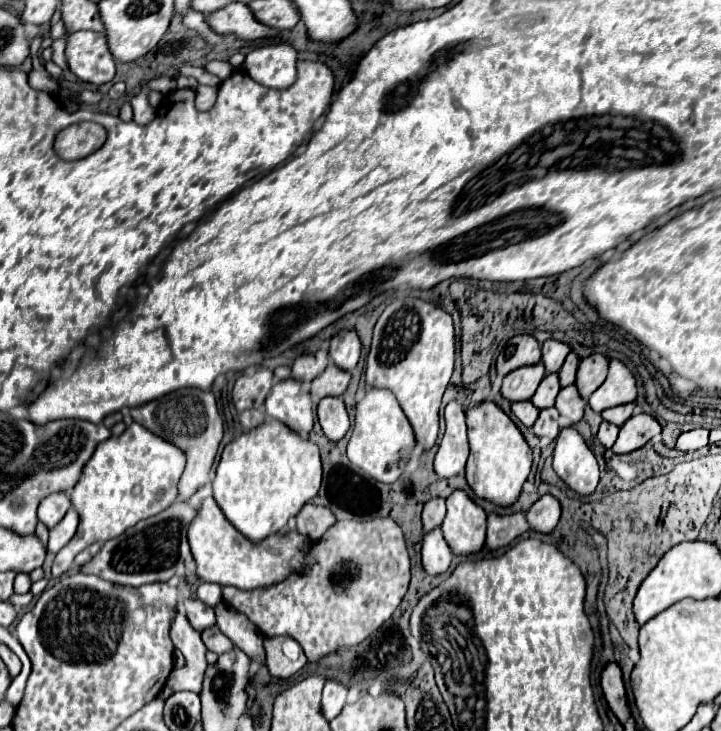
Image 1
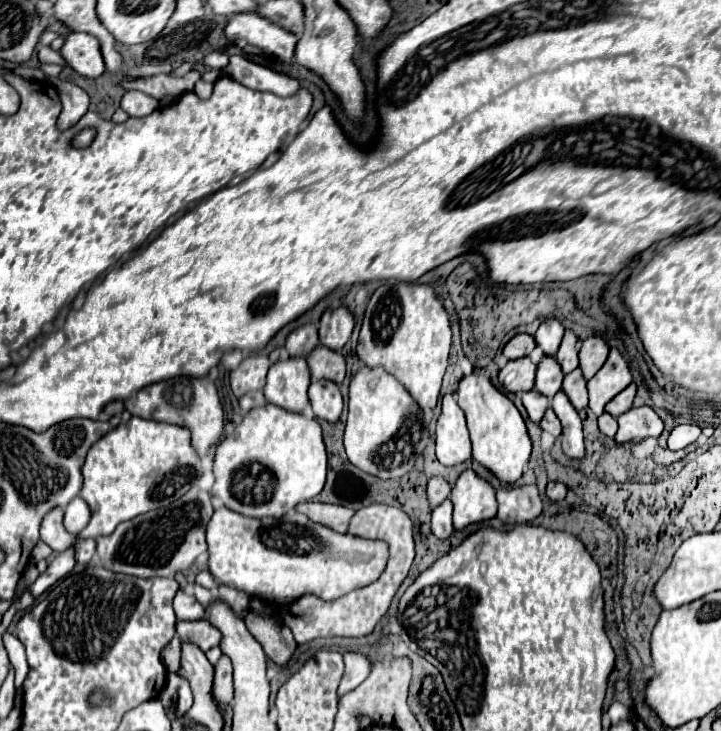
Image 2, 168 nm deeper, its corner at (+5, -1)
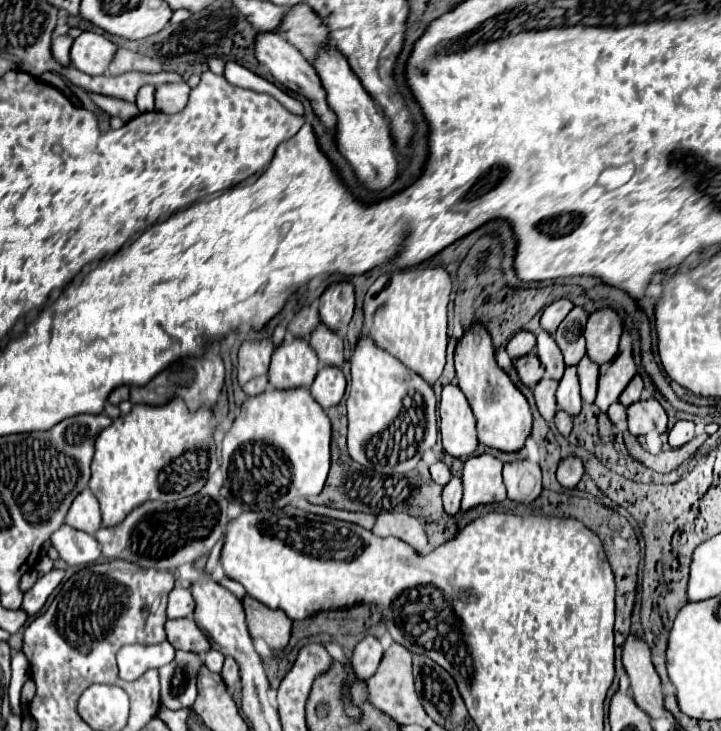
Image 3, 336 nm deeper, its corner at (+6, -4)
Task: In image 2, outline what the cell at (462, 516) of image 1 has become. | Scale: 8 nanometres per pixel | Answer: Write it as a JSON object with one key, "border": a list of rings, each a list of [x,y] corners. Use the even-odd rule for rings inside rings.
{"border":[[[466,469],[458,477],[450,499],[454,503],[454,529],[464,529],[470,523],[490,519],[498,511],[496,489],[474,469]]]}

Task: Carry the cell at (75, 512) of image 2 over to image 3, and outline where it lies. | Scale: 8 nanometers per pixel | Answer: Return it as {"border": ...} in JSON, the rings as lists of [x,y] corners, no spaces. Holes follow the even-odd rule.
{"border":[[[85,488],[71,504],[67,516],[65,516],[65,524],[83,530],[87,534],[95,534],[101,526],[101,512],[99,512],[99,504],[97,498],[89,492],[89,488]]]}

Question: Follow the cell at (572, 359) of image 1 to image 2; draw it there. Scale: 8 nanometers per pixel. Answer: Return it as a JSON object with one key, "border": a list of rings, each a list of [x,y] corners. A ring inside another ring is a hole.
{"border":[[[566,329],[560,349],[556,353],[556,359],[562,365],[564,373],[570,373],[578,367],[578,345],[580,345],[580,339],[576,337],[576,333],[572,329]]]}

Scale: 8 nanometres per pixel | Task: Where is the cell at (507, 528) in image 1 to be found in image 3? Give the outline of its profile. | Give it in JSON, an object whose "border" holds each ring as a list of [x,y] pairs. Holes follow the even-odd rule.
{"border":[[[513,462],[503,466],[503,482],[507,498],[529,504],[541,494],[541,470],[531,462]]]}

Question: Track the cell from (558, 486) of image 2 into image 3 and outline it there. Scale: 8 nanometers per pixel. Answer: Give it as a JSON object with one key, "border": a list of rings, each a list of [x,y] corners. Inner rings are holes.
{"border":[[[569,456],[557,468],[557,482],[563,488],[575,488],[577,482],[581,480],[581,476],[583,476],[583,464],[579,458]]]}

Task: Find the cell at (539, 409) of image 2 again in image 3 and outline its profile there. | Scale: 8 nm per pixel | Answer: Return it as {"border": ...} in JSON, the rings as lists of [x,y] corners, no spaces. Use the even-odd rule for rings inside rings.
{"border":[[[543,378],[539,384],[535,384],[531,388],[535,404],[539,414],[545,418],[545,422],[551,426],[553,424],[553,416],[557,412],[557,404],[555,404],[555,390],[557,390],[557,382]]]}

